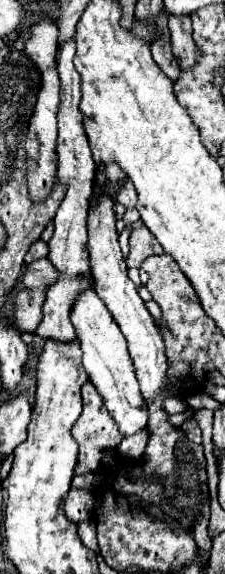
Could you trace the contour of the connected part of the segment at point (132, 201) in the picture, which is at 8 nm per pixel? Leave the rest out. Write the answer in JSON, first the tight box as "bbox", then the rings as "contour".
{"bbox":[117,182,137,208],"contour":[[[127,182],[127,184],[121,188],[121,192],[119,192],[119,196],[117,196],[117,202],[123,204],[125,208],[135,208],[137,196],[135,196],[135,188],[133,188],[131,182]]]}

